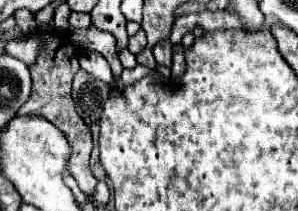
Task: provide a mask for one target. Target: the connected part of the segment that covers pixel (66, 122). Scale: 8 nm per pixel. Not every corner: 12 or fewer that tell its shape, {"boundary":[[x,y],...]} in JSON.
{"boundary":[[36,30],[40,42],[30,100],[18,114],[42,114],[66,136],[66,170],[84,194],[92,134],[74,110],[80,48],[64,30]]}

